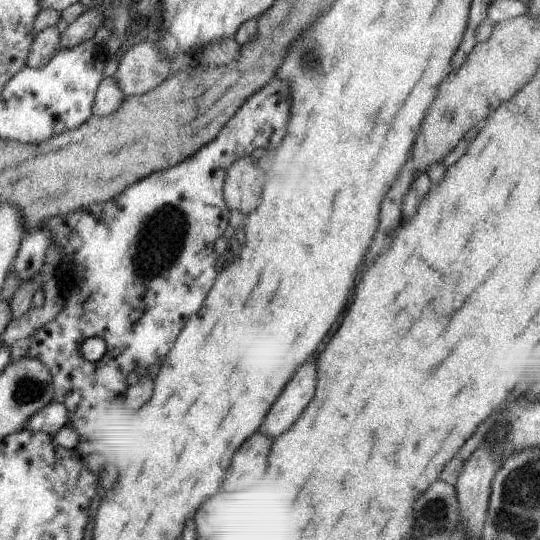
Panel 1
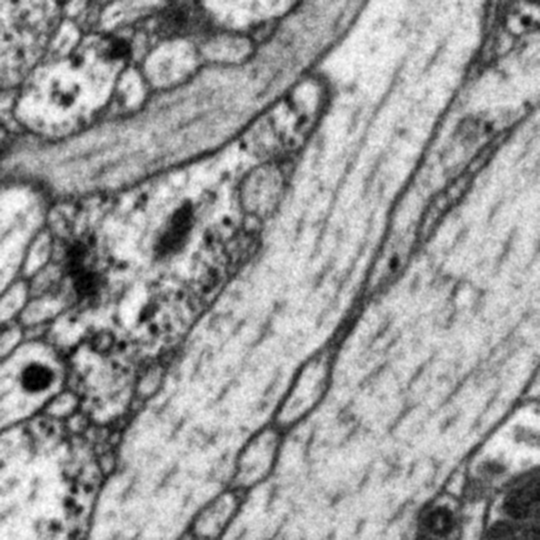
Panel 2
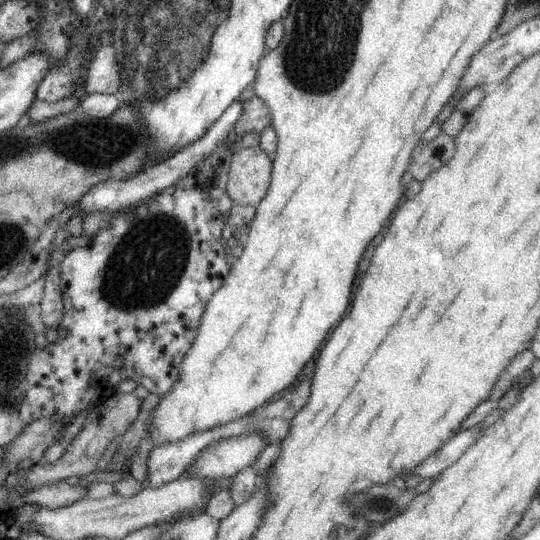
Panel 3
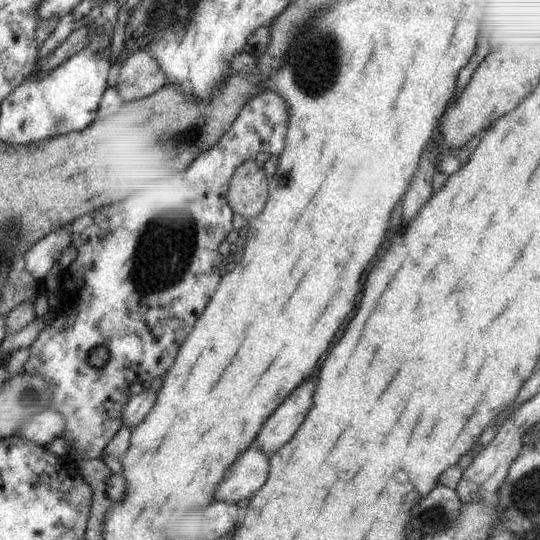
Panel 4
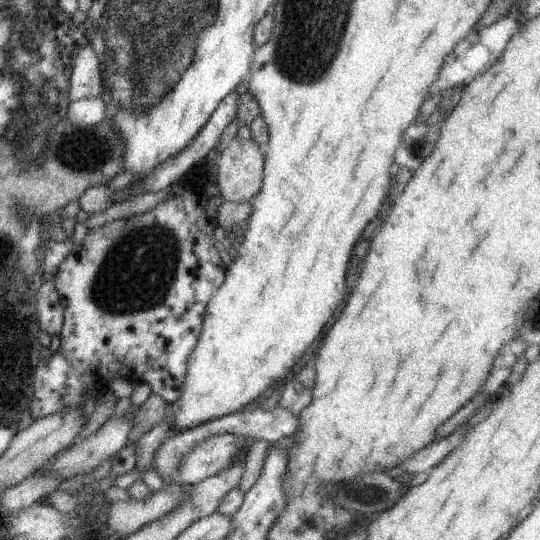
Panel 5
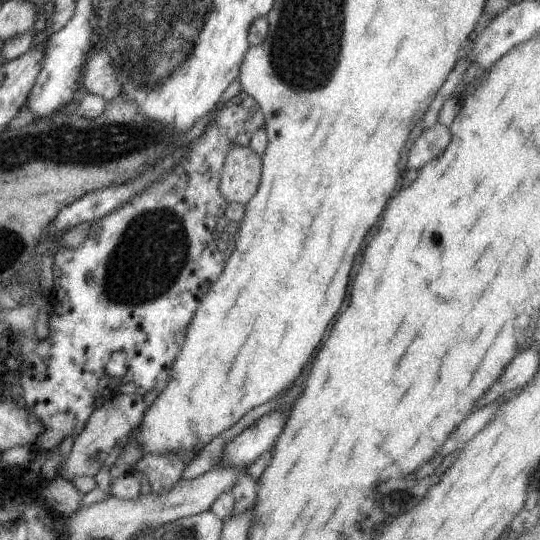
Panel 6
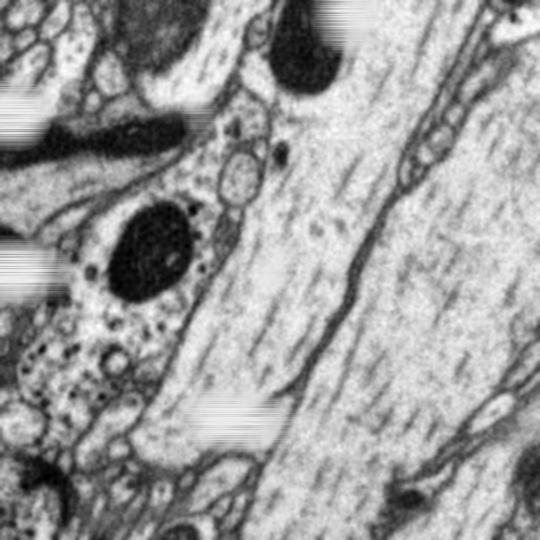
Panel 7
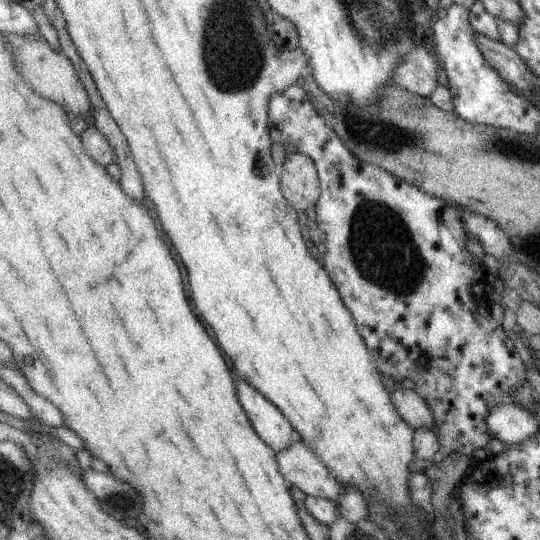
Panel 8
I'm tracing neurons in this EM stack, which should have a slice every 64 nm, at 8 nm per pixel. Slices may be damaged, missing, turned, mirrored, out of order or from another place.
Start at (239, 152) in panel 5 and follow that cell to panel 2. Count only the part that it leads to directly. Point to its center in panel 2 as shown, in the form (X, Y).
(261, 190)

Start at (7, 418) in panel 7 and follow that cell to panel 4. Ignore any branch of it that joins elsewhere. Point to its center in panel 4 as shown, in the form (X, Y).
(42, 428)

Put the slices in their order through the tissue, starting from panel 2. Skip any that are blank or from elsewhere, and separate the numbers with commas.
2, 1, 4, 8, 7, 6, 3, 5

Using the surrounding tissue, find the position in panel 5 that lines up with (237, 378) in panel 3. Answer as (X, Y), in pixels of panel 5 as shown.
(237, 375)

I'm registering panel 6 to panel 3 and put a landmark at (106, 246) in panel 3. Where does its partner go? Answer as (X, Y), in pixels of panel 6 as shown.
(100, 248)

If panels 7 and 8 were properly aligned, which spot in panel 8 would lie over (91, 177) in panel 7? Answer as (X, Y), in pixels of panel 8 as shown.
(448, 177)

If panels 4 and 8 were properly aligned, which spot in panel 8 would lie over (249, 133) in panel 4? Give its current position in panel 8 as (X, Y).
(297, 126)

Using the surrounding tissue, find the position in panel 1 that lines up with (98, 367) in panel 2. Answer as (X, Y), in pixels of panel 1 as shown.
(91, 374)

